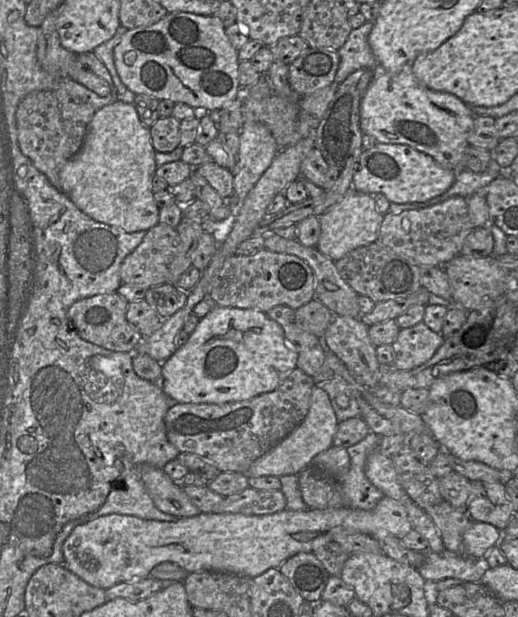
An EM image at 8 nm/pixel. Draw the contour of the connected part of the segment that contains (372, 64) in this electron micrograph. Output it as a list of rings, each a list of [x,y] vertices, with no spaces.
[[[366,21],[359,28],[352,29],[344,45],[337,50],[340,62],[334,82],[341,84],[350,74],[363,68],[372,70],[374,77],[381,72],[368,42],[373,25],[374,22]]]

